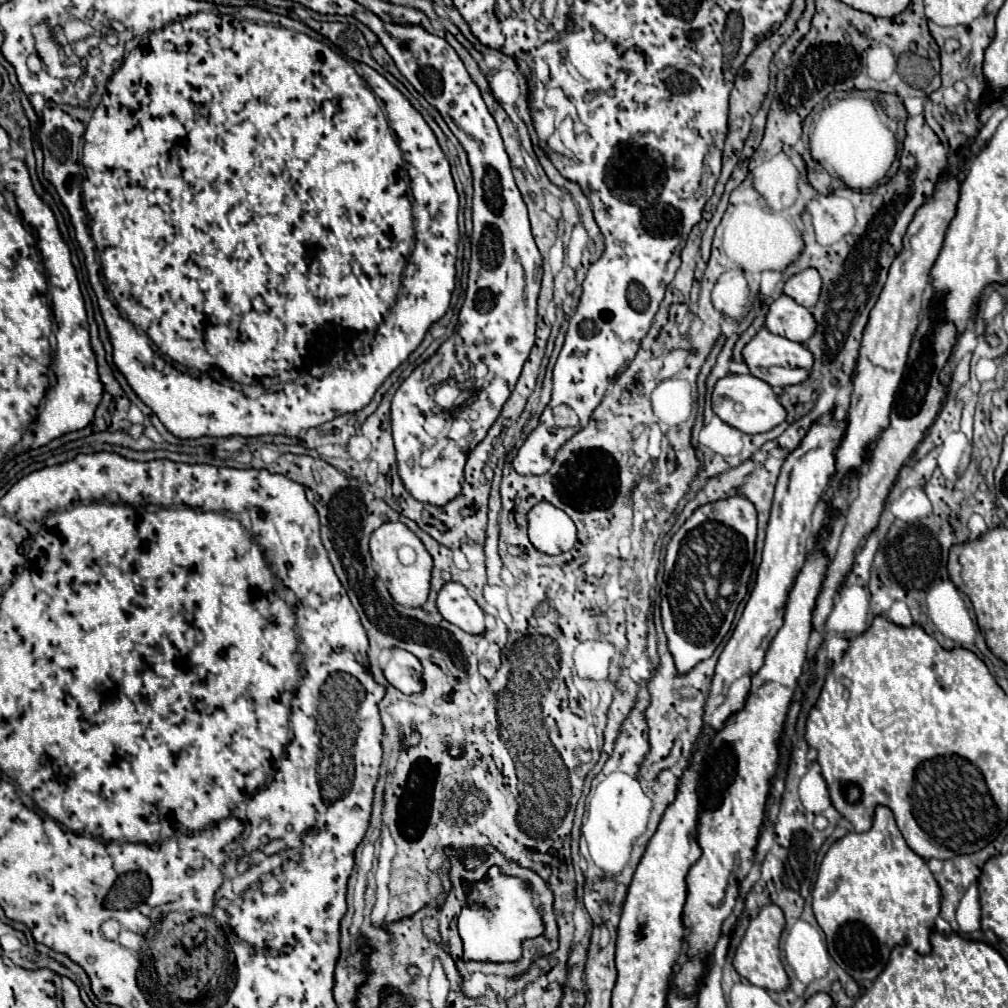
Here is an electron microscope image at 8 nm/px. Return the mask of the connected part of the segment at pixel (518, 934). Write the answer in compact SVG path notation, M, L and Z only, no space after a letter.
M493 867L493 869L489 869L489 881L487 881L487 883L479 883L479 885L475 885L471 891L469 891L469 885L465 885L465 887L467 887L467 893L469 893L469 901L481 903L483 907L481 907L481 909L479 909L479 907L465 907L465 909L461 911L461 915L459 915L459 935L461 935L463 947L465 947L463 959L473 959L473 961L515 961L515 959L521 957L521 941L523 941L523 939L529 939L529 937L537 937L537 935L543 933L543 921L541 921L541 915L539 915L537 907L533 907L533 903L531 903L531 891L525 887L525 883L523 883L521 879L505 877L505 875L501 875L501 871L499 871L497 867Z

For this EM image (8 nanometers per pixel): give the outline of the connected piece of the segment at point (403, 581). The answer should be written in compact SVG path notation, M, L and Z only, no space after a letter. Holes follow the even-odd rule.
M383 523L379 529L373 531L369 541L369 550L377 575L381 577L381 581L387 585L391 597L403 605L403 607L421 607L427 601L429 595L429 573L433 569L433 559L427 553L427 549L423 547L423 543L419 541L419 537L405 527L403 523ZM401 547L410 547L417 553L417 561L410 565L401 563L397 559L397 549Z

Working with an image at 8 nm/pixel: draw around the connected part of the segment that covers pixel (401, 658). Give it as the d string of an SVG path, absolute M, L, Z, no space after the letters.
M393 647L391 653L393 653L391 661L383 667L385 679L405 695L413 695L413 693L423 691L419 659L399 647Z

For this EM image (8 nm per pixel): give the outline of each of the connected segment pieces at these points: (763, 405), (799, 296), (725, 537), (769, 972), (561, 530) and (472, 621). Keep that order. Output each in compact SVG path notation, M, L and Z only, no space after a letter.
M727 375L723 379L717 381L713 395L711 395L711 403L713 403L713 413L725 421L727 425L743 431L743 433L765 433L769 429L773 429L775 425L783 423L785 419L785 409L779 403L779 397L773 393L773 389L753 377L753 375Z
M805 269L793 277L789 277L785 281L783 293L787 297L791 297L793 301L797 301L803 307L813 307L819 299L819 291L821 291L821 277L817 273L817 269Z
M741 495L697 507L671 537L661 585L661 623L679 675L711 657L729 633L739 603L749 595L755 539L757 509Z
M765 905L765 909L759 911L759 915L749 923L739 947L735 949L733 967L739 975L743 975L749 983L763 987L767 991L785 991L789 987L787 973L783 969L781 957L779 957L779 937L785 927L785 917L777 905Z
M541 503L529 511L529 539L535 549L557 555L569 551L575 543L575 537L575 525L561 509Z
M449 581L441 587L437 595L437 609L443 615L443 619L461 627L467 633L477 635L485 631L485 621L483 621L485 615L461 583Z

